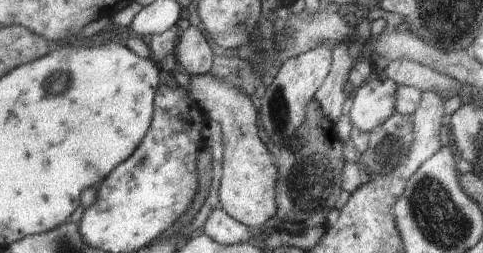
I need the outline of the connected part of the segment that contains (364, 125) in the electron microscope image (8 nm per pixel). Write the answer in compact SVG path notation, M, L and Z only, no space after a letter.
M372 75L361 85L349 111L353 127L369 132L384 123L395 112L396 86L394 81L383 75Z

